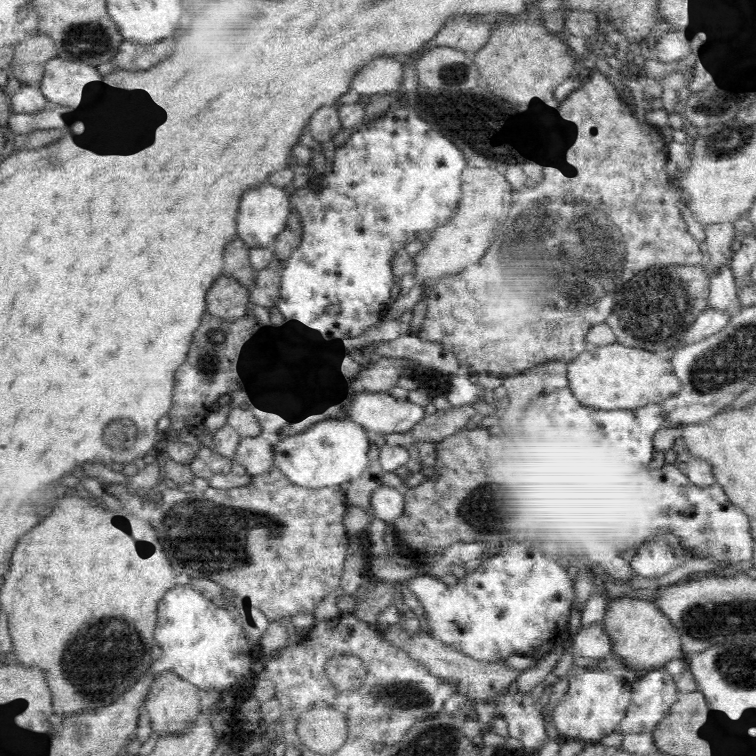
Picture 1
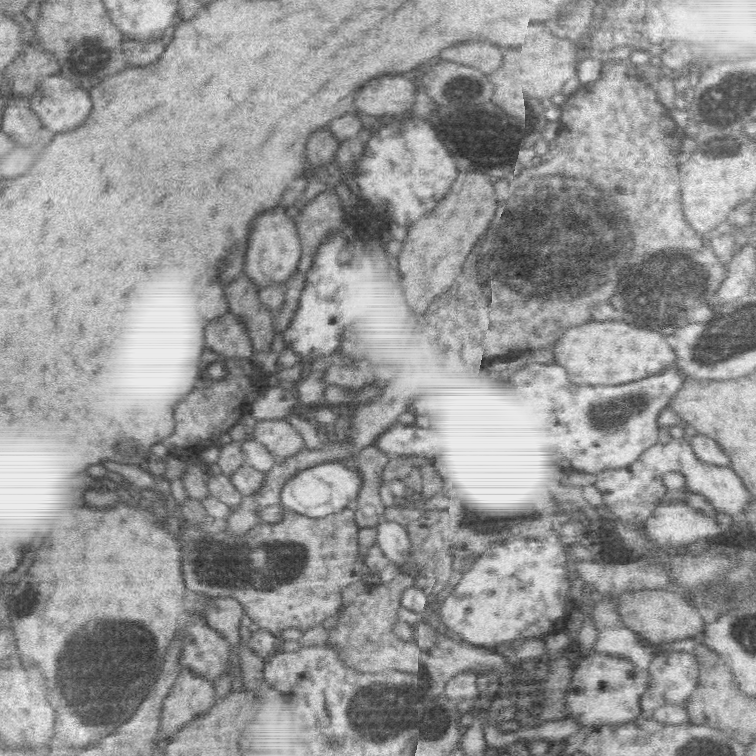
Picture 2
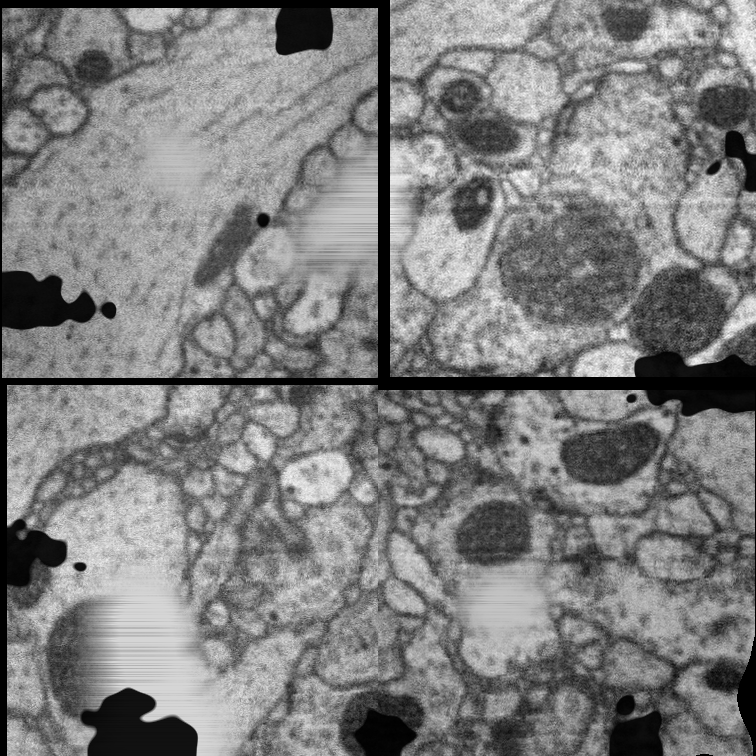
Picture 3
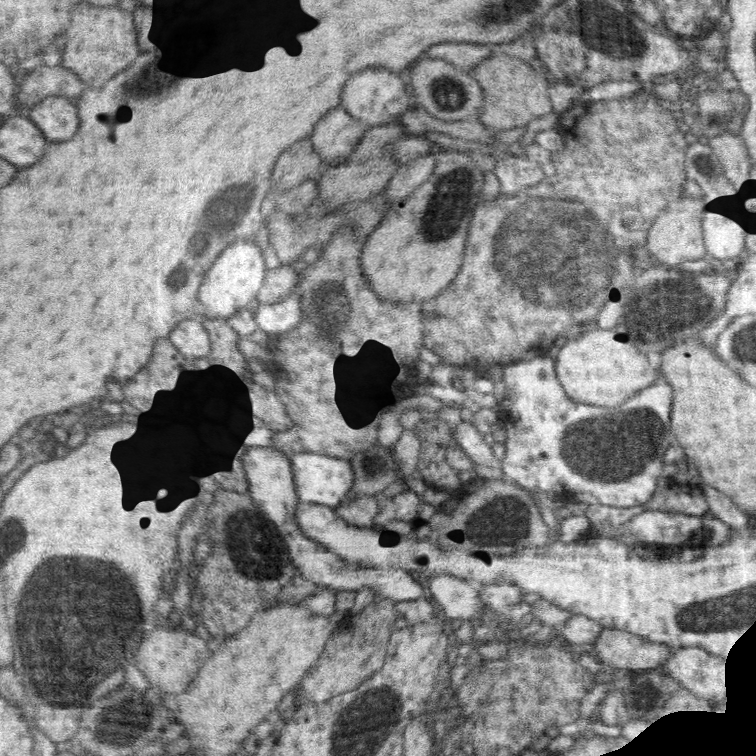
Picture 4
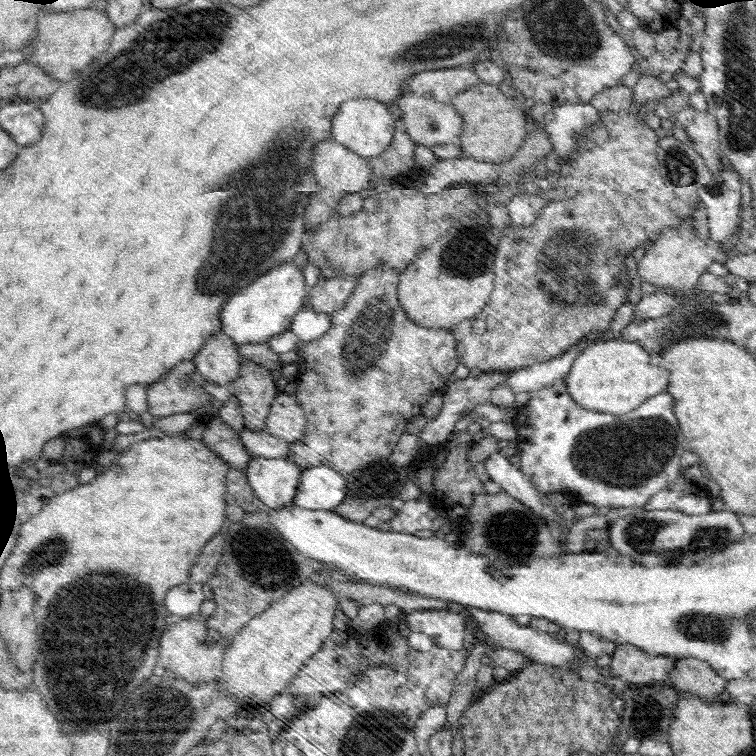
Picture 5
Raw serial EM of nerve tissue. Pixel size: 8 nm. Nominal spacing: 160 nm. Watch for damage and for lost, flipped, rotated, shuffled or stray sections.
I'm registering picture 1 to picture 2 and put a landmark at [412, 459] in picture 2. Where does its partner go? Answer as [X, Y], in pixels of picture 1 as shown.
[413, 437]

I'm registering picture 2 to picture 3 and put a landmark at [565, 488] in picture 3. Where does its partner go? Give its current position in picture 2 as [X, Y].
[566, 457]

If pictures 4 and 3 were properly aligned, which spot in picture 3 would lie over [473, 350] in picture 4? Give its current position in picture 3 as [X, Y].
[484, 359]

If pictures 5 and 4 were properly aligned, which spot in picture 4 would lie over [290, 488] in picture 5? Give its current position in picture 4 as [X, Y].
[284, 481]

